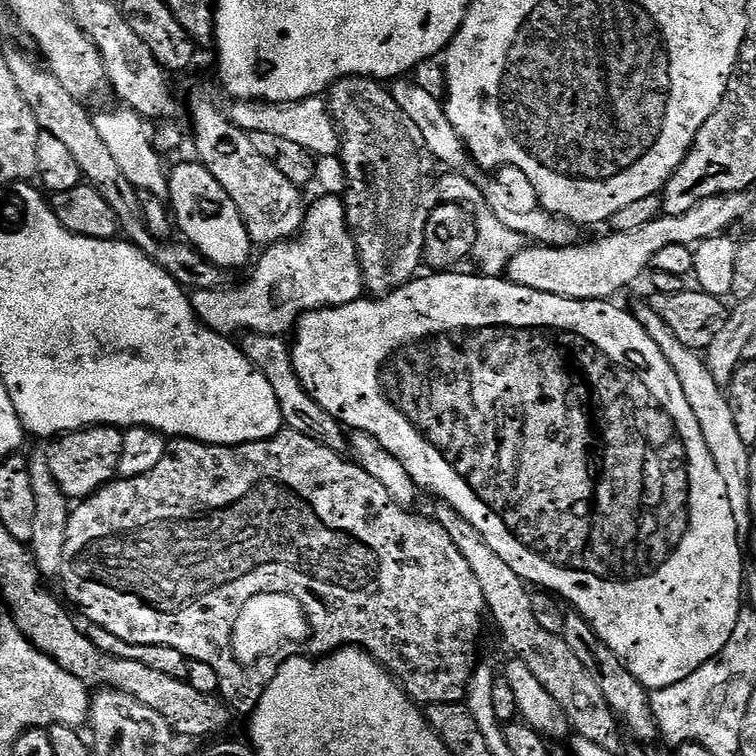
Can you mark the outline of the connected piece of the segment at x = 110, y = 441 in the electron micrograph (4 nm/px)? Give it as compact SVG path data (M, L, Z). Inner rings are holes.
M111 426L81 428L78 432L65 432L55 437L47 453L50 470L58 486L62 486L62 494L66 494L69 501L79 502L117 479L123 442L124 432Z

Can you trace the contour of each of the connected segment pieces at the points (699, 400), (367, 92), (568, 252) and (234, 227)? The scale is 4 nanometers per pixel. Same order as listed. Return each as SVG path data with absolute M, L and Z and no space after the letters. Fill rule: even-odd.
M650 306L635 309L636 321L654 338L658 350L670 362L674 374L678 374L678 382L682 382L682 394L686 394L686 402L690 402L690 410L694 410L694 418L698 418L698 426L702 430L702 439L706 441L706 450L710 450L710 458L714 458L714 466L722 482L726 482L726 495L730 502L730 511L734 514L734 526L738 526L741 538L748 538L752 532L752 512L754 506L750 502L750 462L753 453L742 437L738 435L738 426L734 422L734 413L730 411L730 402L725 389L714 382L714 374L710 374L707 359L697 349L682 346L678 338L674 338L674 330L662 322L662 318Z
M347 76L337 80L327 93L326 99L330 105L330 111L336 121L337 129L342 137L342 143L338 153L339 159L344 166L346 175L346 207L348 210L348 226L352 235L356 237L356 249L360 255L360 271L362 273L362 284L372 294L387 294L395 288L401 288L409 280L413 279L421 271L424 258L424 231L426 222L430 222L430 214L435 210L436 205L441 203L439 190L437 188L438 162L432 156L430 146L426 146L426 138L418 131L418 125L402 111L402 106L394 102L391 91L381 81L374 80L370 76Z
M751 191L731 192L725 196L706 198L706 202L698 202L694 210L686 210L686 214L677 216L661 215L654 222L646 222L646 226L638 226L638 230L626 230L625 232L612 232L593 244L577 243L571 248L553 248L551 246L525 246L517 256L508 263L506 276L513 284L526 286L530 290L538 290L542 294L554 294L571 300L608 300L615 292L623 290L627 284L632 284L644 271L649 271L654 254L665 246L674 244L686 244L696 246L700 241L710 239L727 233L731 224L736 224L747 217L750 206L754 202Z
M199 162L180 164L171 169L169 177L170 211L177 229L184 231L183 239L211 260L217 268L240 268L253 259L254 245L234 198L222 190L218 178Z

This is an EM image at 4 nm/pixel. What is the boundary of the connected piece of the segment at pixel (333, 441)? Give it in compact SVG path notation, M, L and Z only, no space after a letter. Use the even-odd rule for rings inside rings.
M247 333L241 337L240 349L245 357L260 373L270 382L278 400L281 421L289 431L304 433L314 437L322 446L330 450L344 454L349 451L349 437L346 435L345 425L341 424L322 406L313 401L312 395L302 386L297 372L293 368L293 358L289 343L280 336L260 335L258 333ZM345 432L345 436L344 436Z

